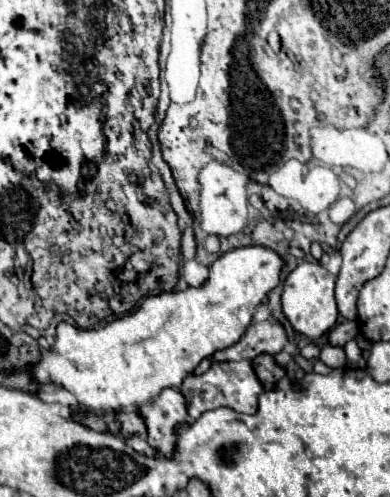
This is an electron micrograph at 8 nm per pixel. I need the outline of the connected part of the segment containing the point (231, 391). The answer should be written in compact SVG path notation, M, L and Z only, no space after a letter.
M240 360L240 362L214 362L210 370L202 376L190 376L184 380L184 384L178 388L188 406L188 416L196 420L202 412L214 410L214 408L232 408L242 414L256 414L258 410L258 396L264 392L250 360Z

